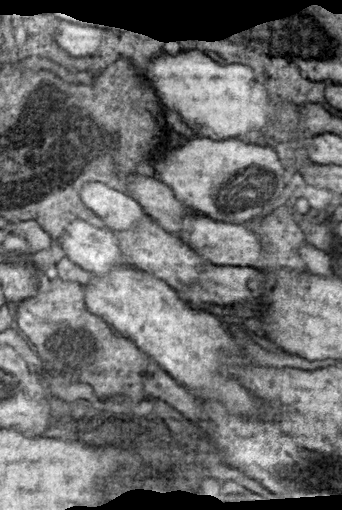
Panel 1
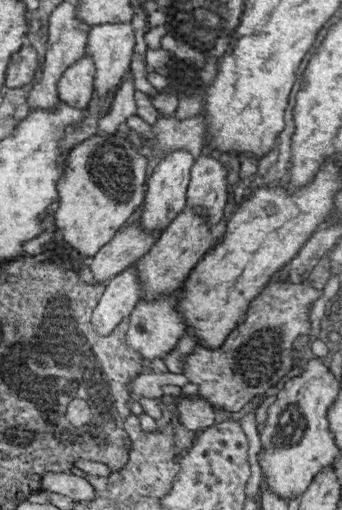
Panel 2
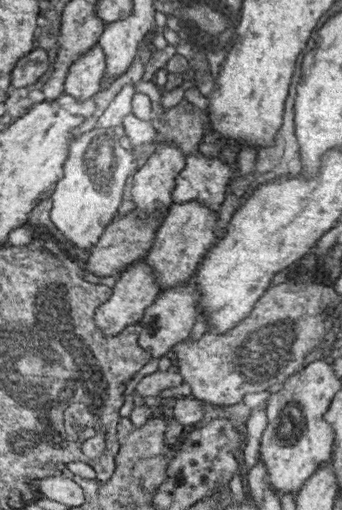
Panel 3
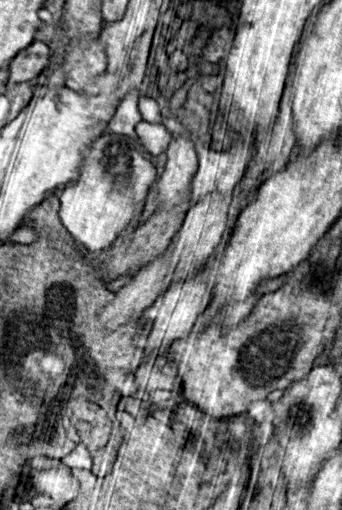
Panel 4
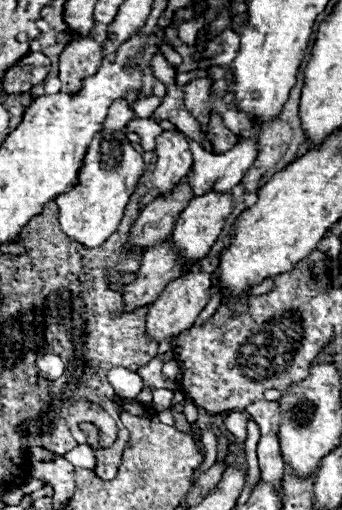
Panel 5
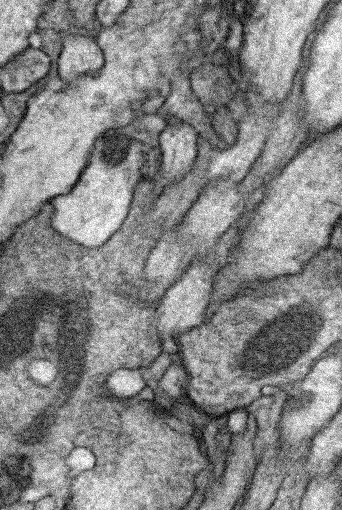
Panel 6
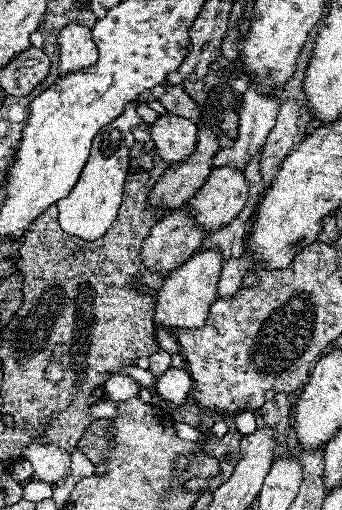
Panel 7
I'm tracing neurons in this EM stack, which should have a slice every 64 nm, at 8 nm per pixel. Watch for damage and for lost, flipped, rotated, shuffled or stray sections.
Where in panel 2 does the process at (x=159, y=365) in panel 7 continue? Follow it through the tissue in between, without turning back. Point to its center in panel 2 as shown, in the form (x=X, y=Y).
(x=150, y=385)

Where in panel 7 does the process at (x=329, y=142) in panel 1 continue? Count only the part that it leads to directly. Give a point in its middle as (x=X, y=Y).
(x=76, y=44)

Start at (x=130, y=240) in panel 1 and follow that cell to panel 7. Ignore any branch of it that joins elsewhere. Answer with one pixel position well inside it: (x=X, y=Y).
(x=226, y=194)

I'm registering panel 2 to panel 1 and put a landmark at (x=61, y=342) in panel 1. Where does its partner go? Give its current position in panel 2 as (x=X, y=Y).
(x=251, y=371)

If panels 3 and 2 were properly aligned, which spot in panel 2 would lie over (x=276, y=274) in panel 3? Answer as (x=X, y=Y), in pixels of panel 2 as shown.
(x=268, y=277)

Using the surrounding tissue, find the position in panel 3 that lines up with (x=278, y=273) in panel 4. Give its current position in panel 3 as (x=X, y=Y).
(x=281, y=267)

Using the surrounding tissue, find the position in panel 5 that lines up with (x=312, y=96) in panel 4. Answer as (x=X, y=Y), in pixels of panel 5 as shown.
(x=318, y=98)

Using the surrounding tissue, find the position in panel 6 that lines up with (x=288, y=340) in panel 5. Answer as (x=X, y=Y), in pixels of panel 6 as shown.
(x=293, y=341)

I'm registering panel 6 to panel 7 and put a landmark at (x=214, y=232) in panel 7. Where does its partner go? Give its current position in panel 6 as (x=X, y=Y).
(x=209, y=241)

